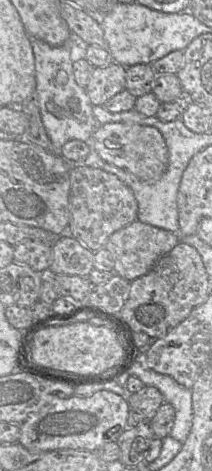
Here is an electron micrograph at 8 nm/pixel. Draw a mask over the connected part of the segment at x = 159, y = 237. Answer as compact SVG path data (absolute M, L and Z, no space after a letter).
M135 220L122 229L114 232L105 247L114 259L114 273L132 281L145 275L155 263L169 253L180 241L180 235L171 231Z

